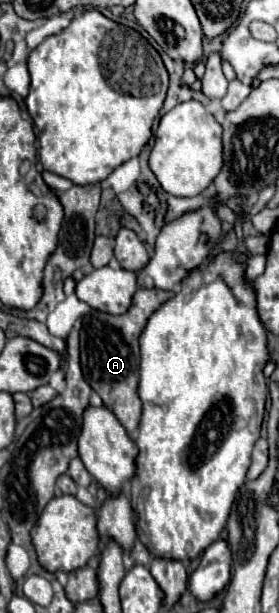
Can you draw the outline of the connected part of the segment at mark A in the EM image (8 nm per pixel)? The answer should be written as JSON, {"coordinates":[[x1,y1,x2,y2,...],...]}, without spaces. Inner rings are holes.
{"coordinates":[[139,288,133,296,131,308,125,314,113,316,107,312,91,310,83,318,83,328,81,328,83,374,87,378,87,384,101,398,105,398,103,402,115,412,115,416,127,428,129,434,139,426,139,414,141,414,141,402,139,402,139,394,137,394,137,386,139,386,139,336,147,324,147,318,163,302,167,302,171,296,175,296,175,292,171,292,171,290]]}

